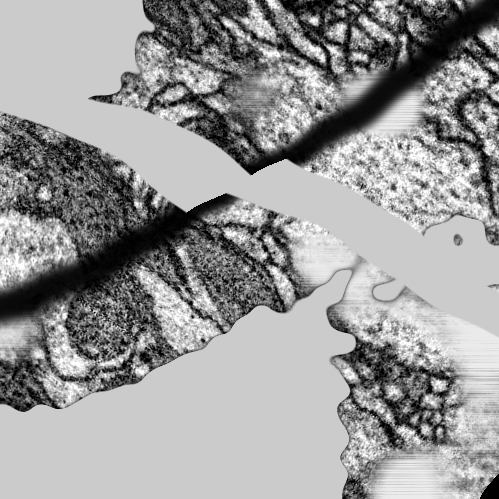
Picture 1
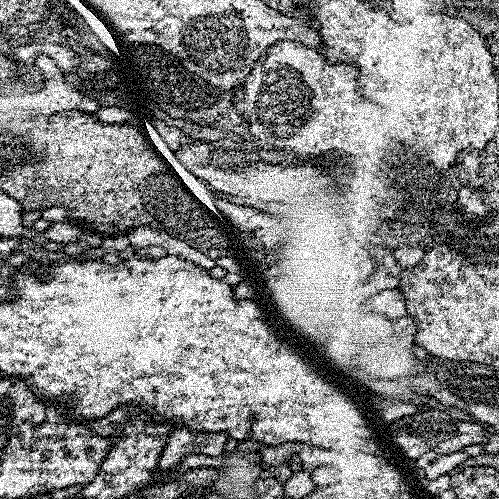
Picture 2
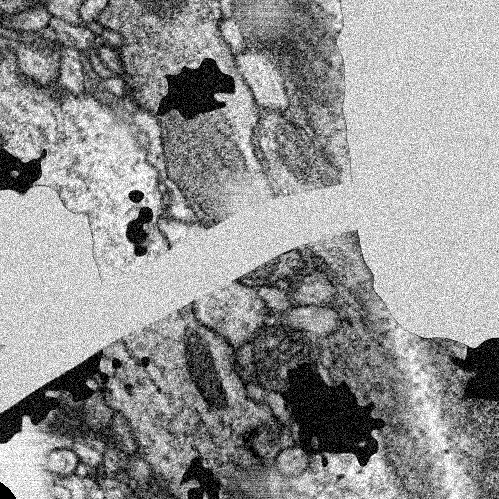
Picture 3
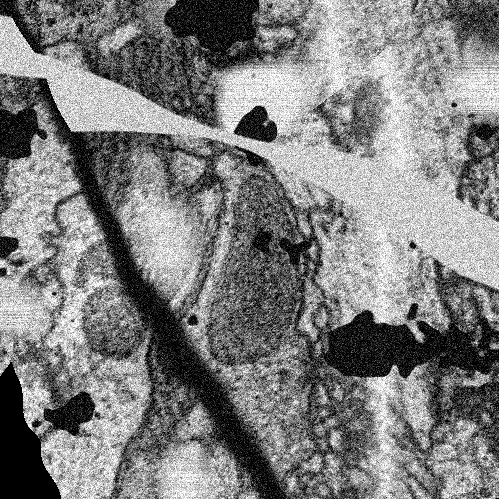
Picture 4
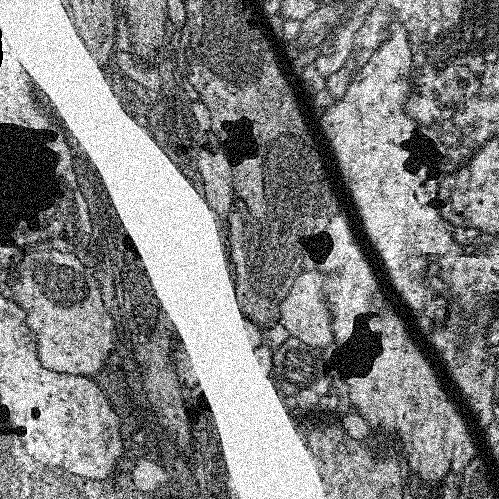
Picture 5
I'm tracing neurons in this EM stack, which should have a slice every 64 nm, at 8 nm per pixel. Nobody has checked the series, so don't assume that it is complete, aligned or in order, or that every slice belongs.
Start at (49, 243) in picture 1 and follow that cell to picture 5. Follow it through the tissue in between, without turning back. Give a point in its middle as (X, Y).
(61, 419)

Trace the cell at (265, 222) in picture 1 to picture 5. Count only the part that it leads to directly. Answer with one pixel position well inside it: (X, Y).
(303, 315)

